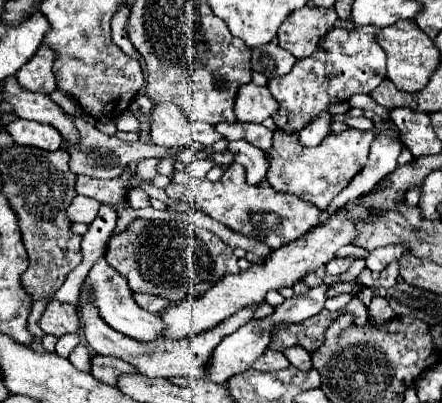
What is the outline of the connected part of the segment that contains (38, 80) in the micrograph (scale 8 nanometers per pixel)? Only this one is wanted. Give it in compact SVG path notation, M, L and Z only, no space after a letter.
M42 45L36 51L36 55L16 73L18 83L30 91L48 95L50 91L56 89L56 77L52 73L54 61L56 61L56 53L50 47Z

